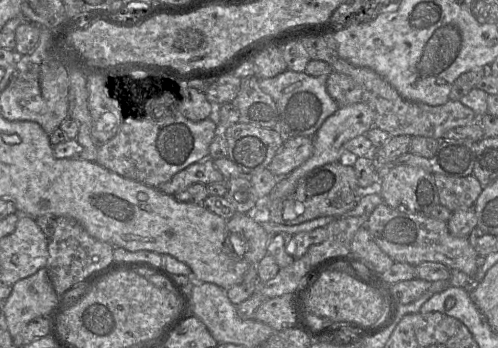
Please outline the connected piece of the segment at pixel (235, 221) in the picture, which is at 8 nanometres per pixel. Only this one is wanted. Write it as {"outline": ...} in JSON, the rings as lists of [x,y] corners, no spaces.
{"outline":[[[237,213],[227,220],[228,233],[238,235],[246,244],[247,252],[243,258],[250,264],[258,264],[259,261],[268,254],[267,245],[269,242],[269,234],[264,230],[262,225],[253,220],[249,215]]]}

